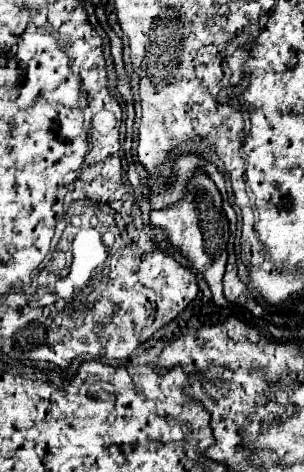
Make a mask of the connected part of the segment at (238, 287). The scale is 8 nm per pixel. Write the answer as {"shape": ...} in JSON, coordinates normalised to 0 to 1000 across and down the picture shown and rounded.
{"shape":[[[776,559],[750,564],[743,568],[743,581],[737,581],[737,623],[743,631],[763,640],[763,644],[783,644],[789,640],[789,627],[809,619],[809,606],[789,597],[783,589],[783,576],[776,576]]]}

